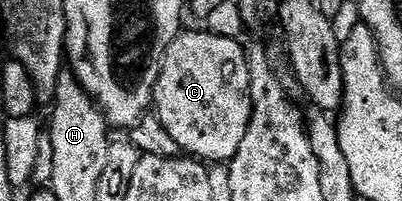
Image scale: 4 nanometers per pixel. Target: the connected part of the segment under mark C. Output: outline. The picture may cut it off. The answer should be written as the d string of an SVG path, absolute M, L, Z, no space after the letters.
M205 31L186 32L179 32L162 57L152 109L183 154L206 163L229 163L250 122L248 53L241 40Z

